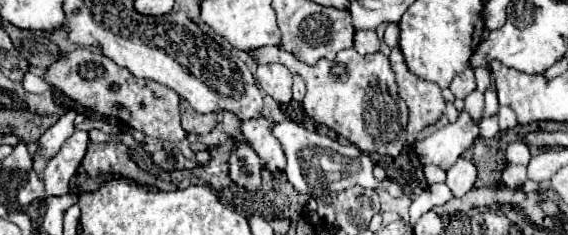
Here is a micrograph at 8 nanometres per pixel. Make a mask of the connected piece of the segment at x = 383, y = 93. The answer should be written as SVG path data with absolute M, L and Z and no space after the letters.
M261 47L249 51L249 57L263 63L283 63L291 73L299 73L307 83L303 107L317 123L327 125L349 143L357 145L363 153L379 153L397 157L405 145L407 105L397 95L395 75L389 59L383 53L359 55L355 49L343 49L333 61L321 59L317 65L305 65L281 47Z

